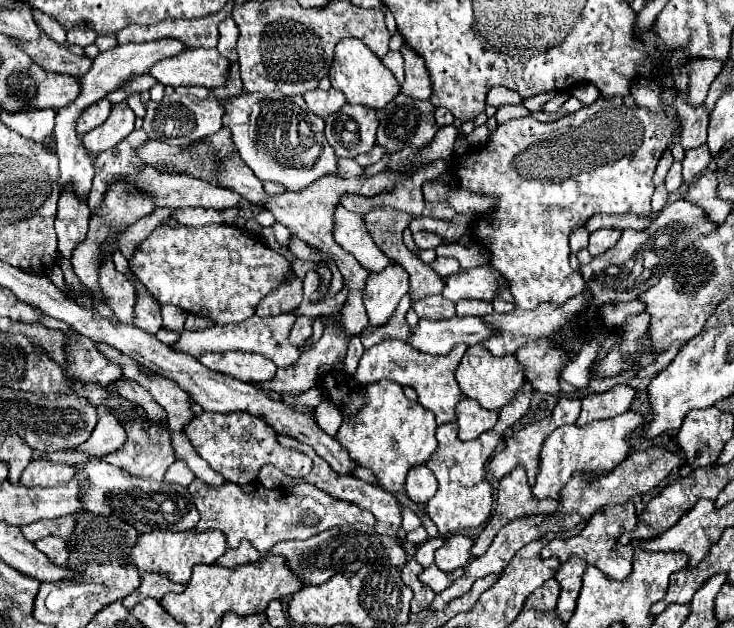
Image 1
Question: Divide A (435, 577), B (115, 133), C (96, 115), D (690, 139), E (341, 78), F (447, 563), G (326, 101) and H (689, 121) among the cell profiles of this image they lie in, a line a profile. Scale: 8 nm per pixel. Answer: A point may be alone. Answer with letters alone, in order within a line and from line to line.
A
B
C
D H
E
F
G

